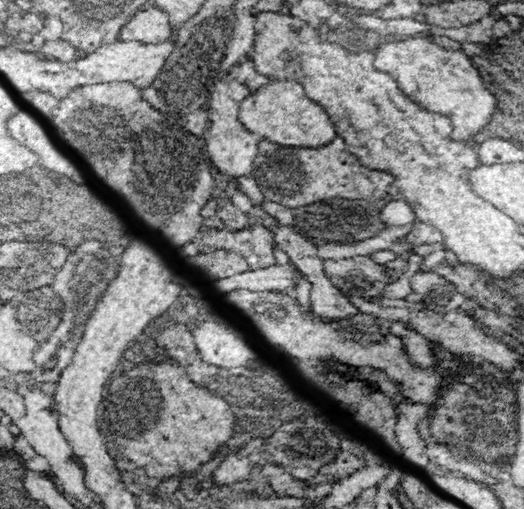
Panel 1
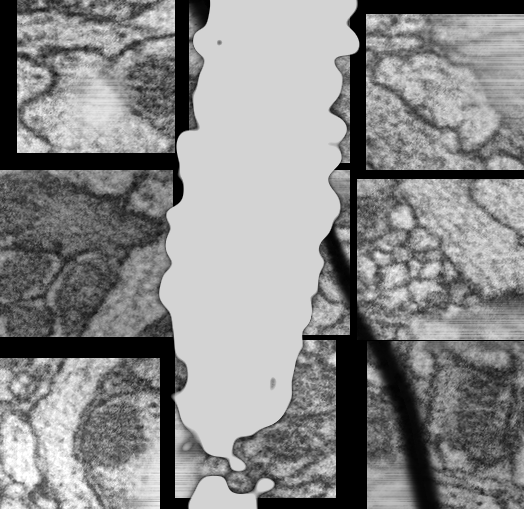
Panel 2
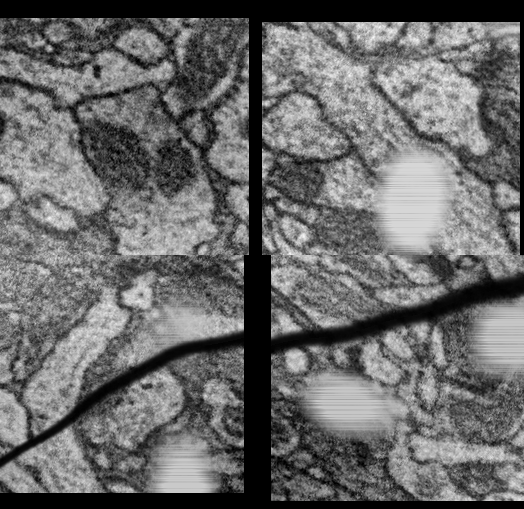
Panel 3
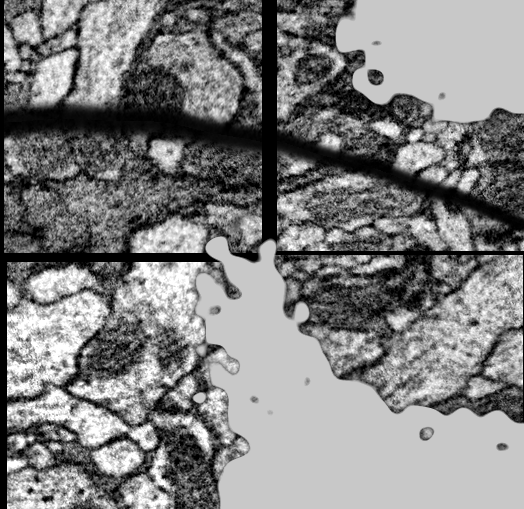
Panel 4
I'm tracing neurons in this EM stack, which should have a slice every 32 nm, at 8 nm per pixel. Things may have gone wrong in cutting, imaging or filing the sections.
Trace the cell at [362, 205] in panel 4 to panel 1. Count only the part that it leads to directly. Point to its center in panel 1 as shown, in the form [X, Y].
[364, 342]

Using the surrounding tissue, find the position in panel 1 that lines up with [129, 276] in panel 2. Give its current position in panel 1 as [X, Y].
[133, 264]

